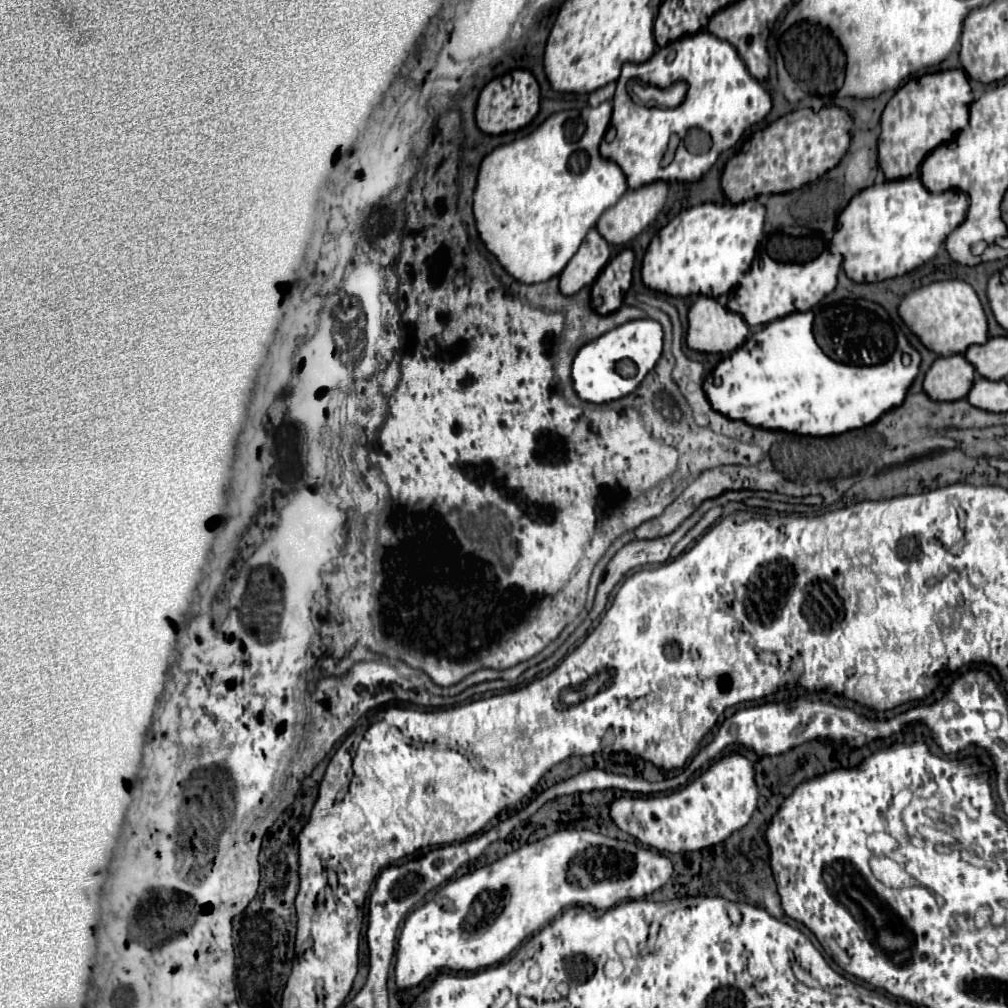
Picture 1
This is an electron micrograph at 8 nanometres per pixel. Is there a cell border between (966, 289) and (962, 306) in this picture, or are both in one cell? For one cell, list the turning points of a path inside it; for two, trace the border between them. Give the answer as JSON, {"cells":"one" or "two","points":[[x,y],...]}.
{"cells":"one","points":[[953,298],[957,305]]}

